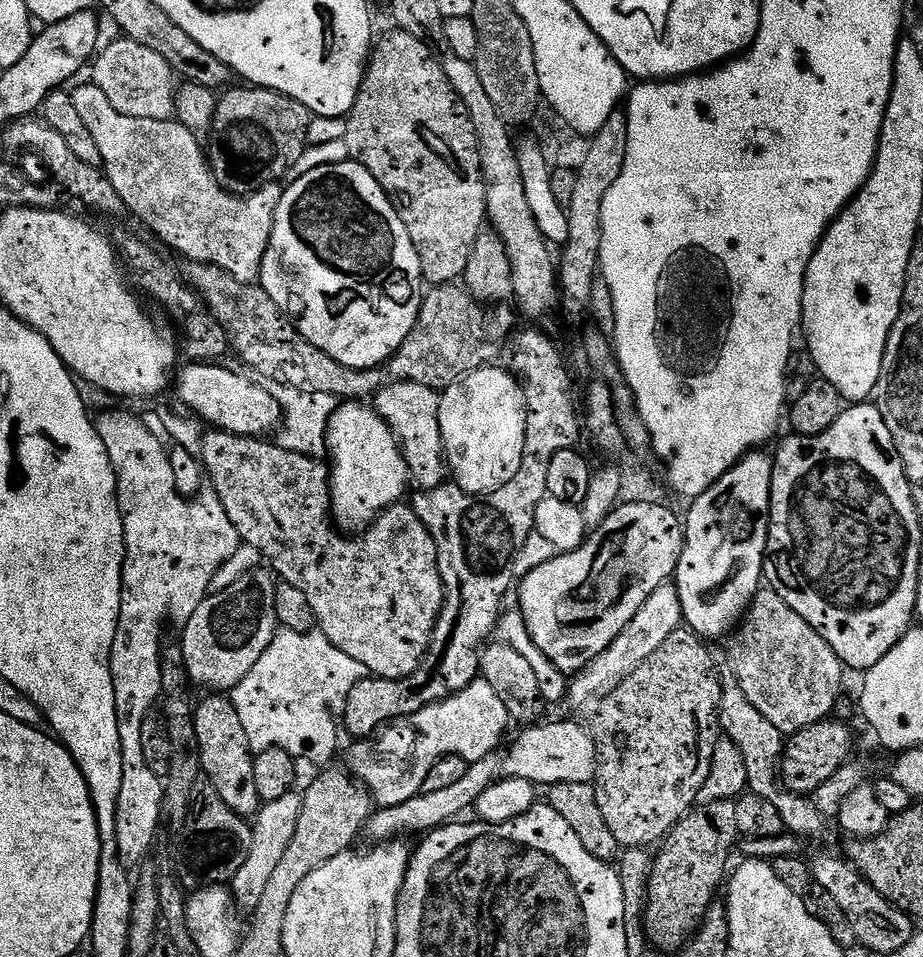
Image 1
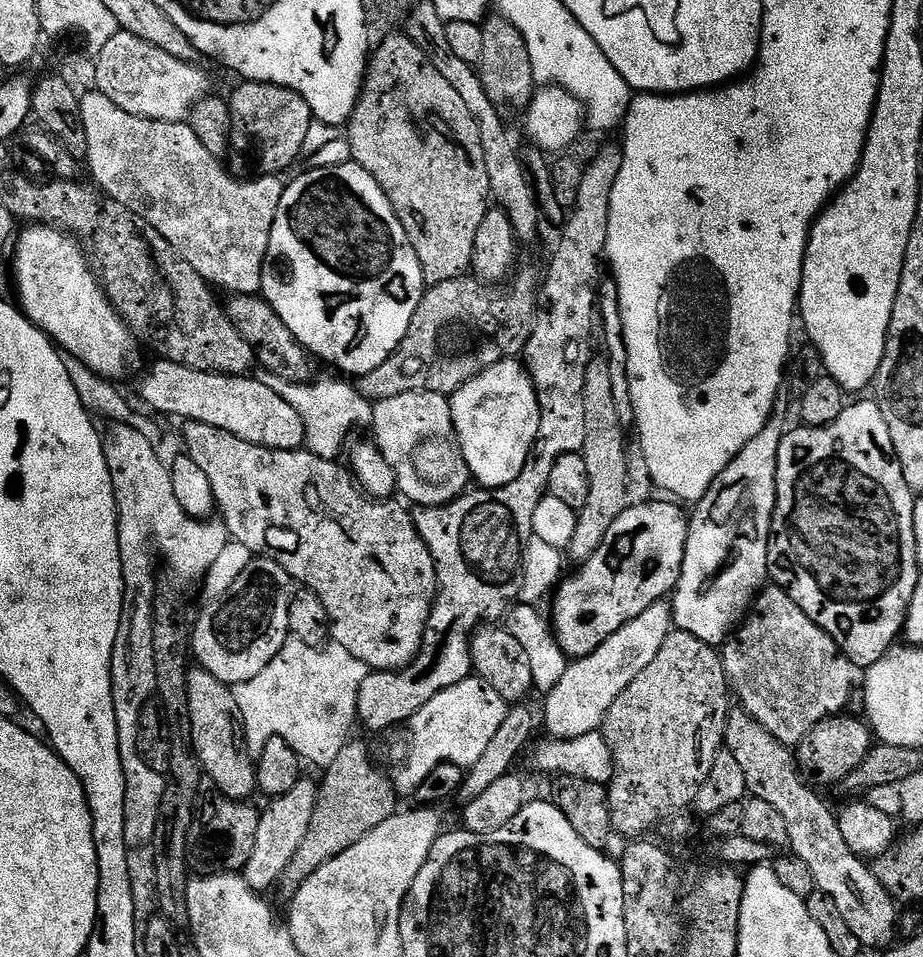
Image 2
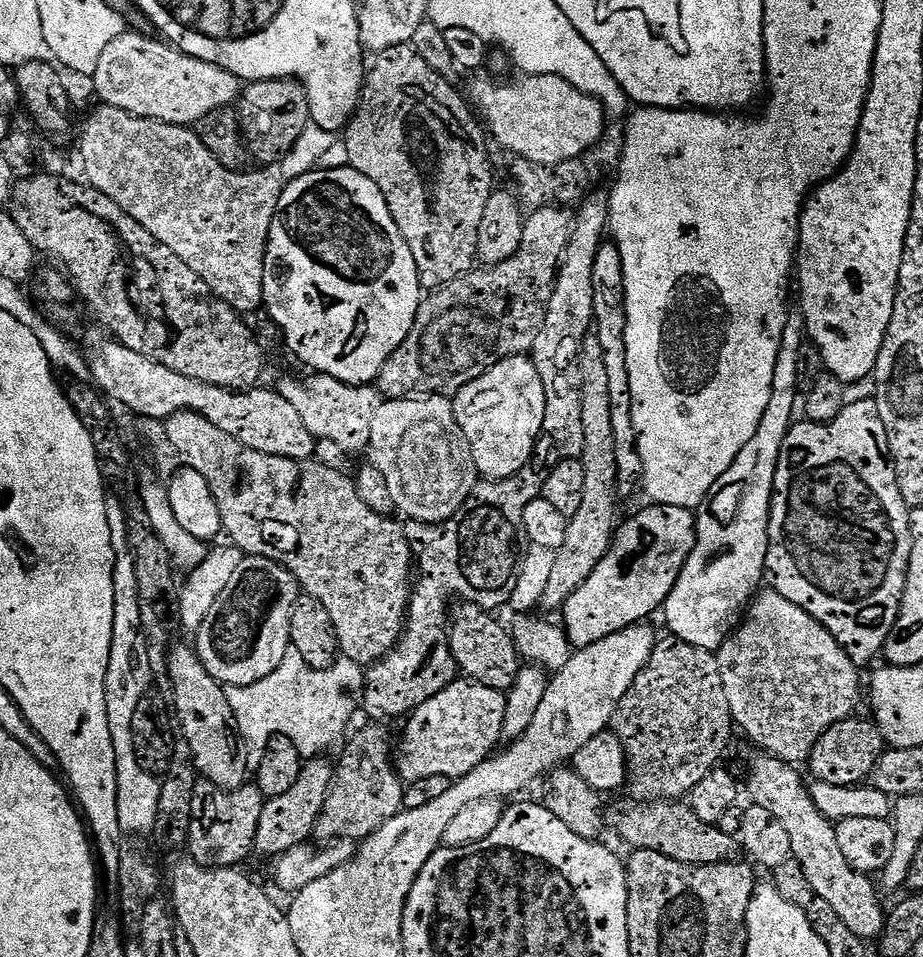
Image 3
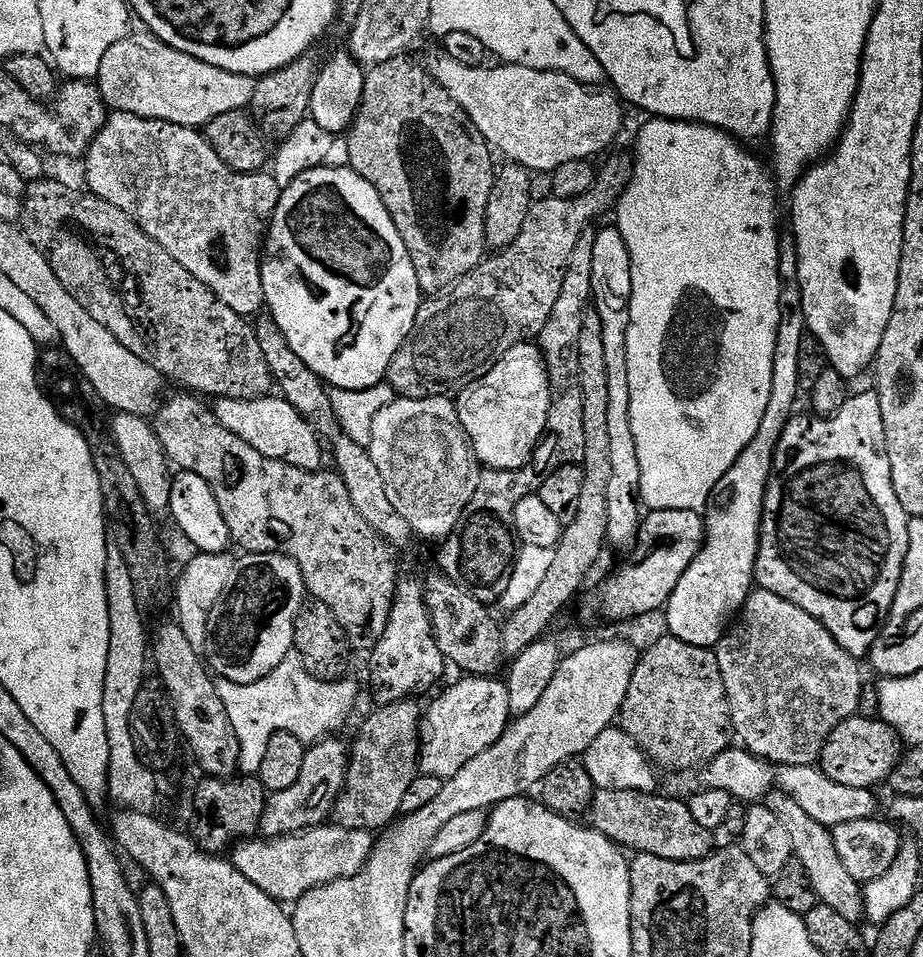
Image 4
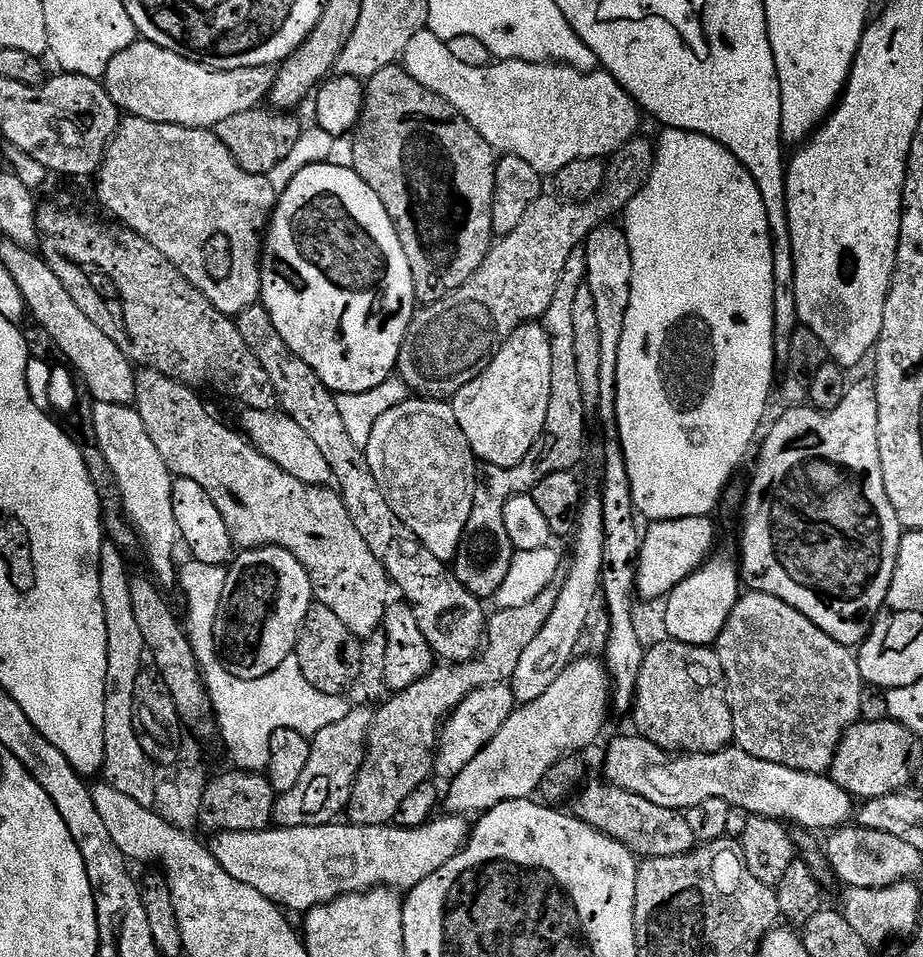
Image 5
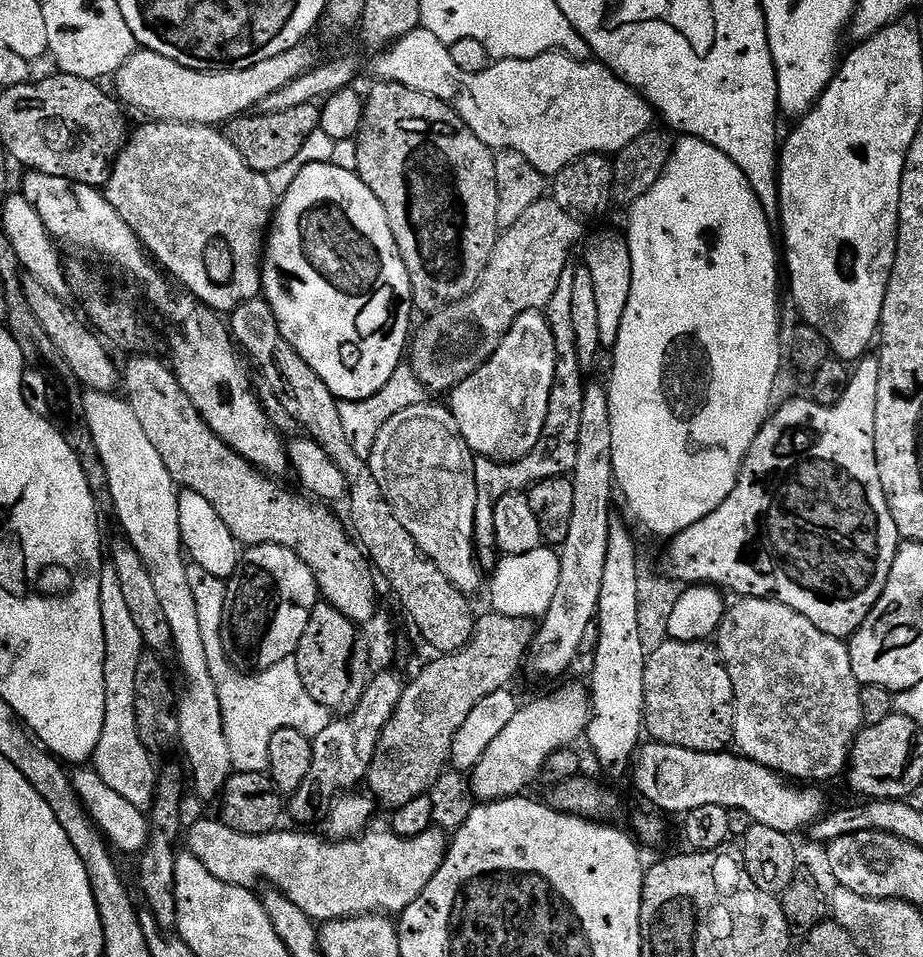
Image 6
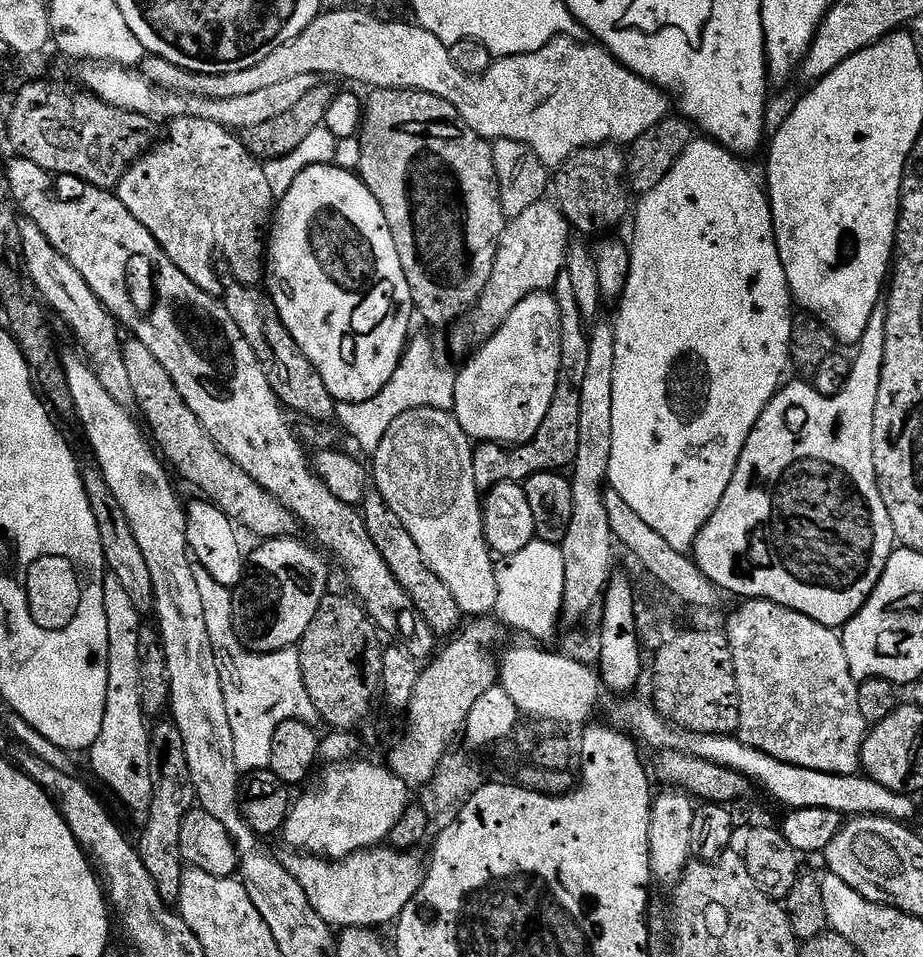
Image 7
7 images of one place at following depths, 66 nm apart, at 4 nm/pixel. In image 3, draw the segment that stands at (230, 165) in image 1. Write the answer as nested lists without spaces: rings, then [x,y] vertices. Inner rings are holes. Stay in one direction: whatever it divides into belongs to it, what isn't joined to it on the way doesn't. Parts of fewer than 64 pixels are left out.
[[[295,78],[282,80],[254,80],[241,91],[238,101],[240,126],[246,141],[247,151],[260,166],[276,166],[285,154],[298,142],[302,130],[312,118],[308,105],[308,92]]]

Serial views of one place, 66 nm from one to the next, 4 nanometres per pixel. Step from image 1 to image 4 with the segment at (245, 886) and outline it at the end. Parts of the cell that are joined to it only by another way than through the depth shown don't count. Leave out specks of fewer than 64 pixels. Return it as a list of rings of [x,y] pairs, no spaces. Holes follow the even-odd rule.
[[[340,738],[320,740],[318,743],[311,745],[305,751],[302,771],[298,773],[298,779],[294,781],[294,786],[289,786],[281,792],[273,792],[265,799],[264,813],[260,823],[260,832],[265,837],[292,836],[296,832],[321,827],[331,817],[332,809],[336,807],[336,800],[342,794],[344,783],[348,777],[348,761],[350,759],[349,745],[336,739]]]

